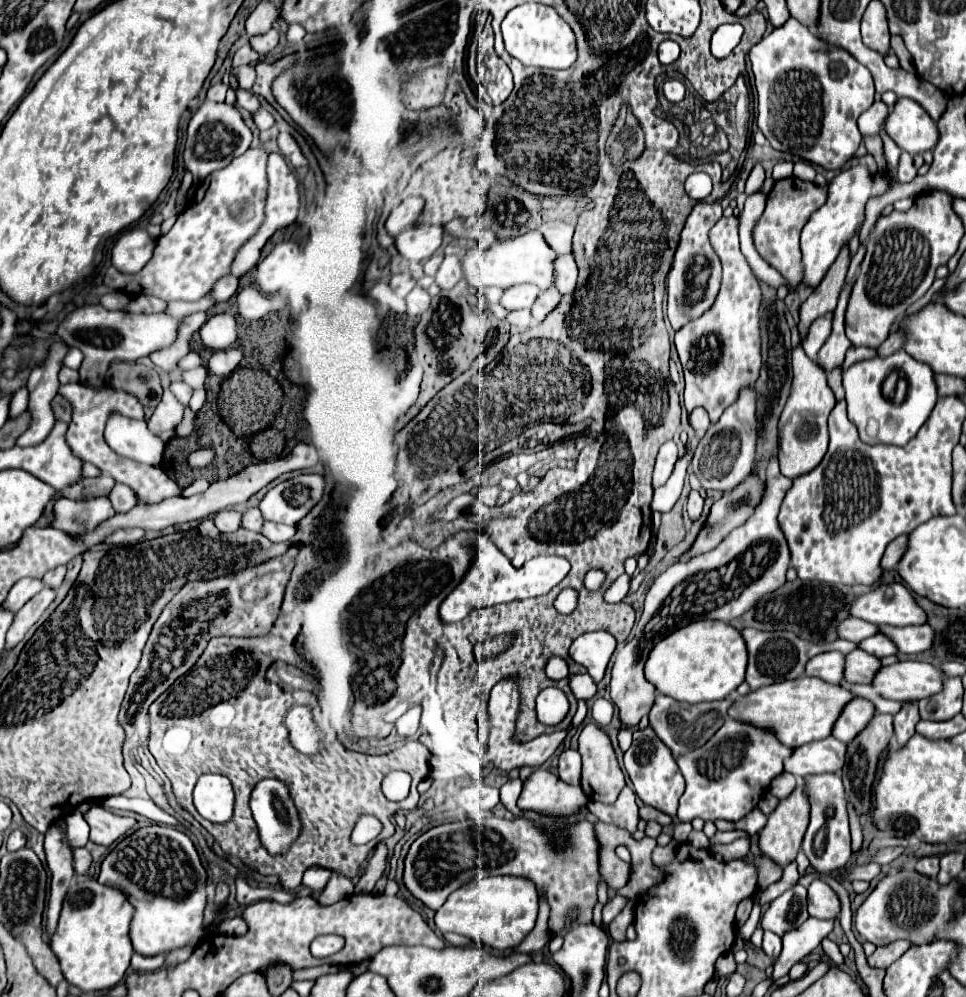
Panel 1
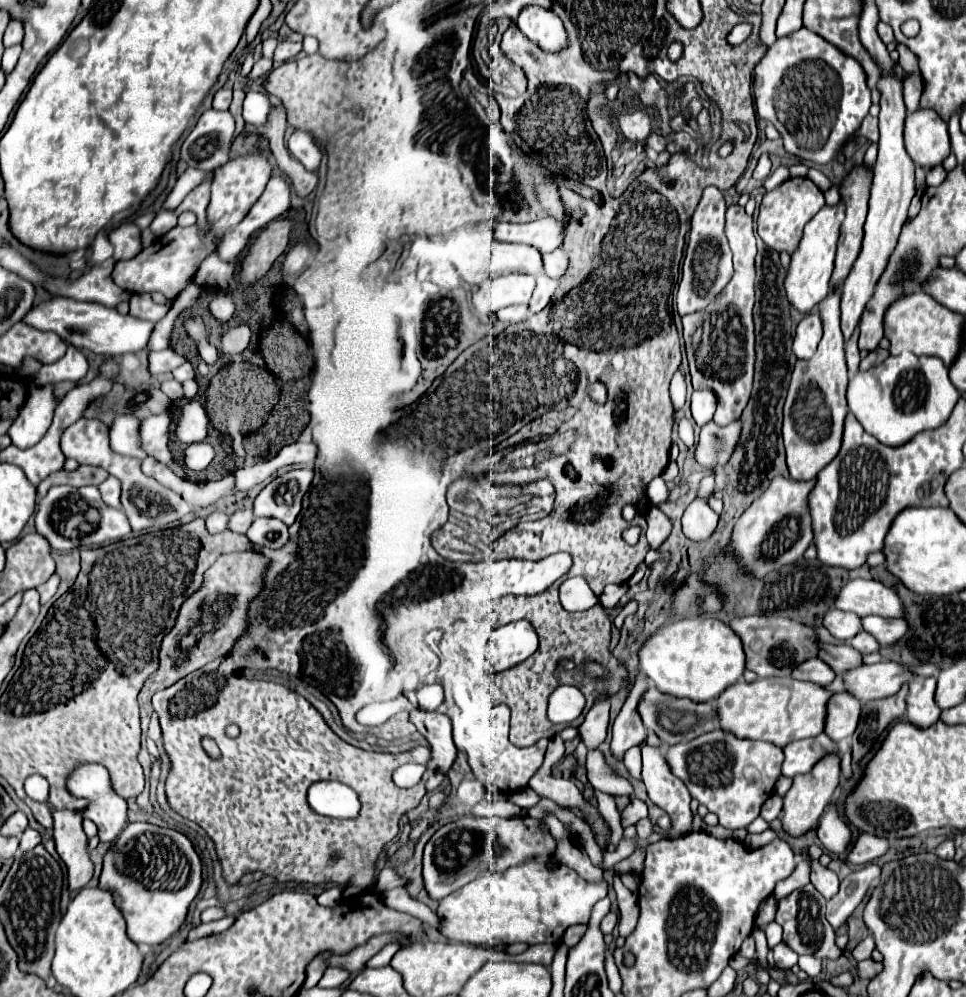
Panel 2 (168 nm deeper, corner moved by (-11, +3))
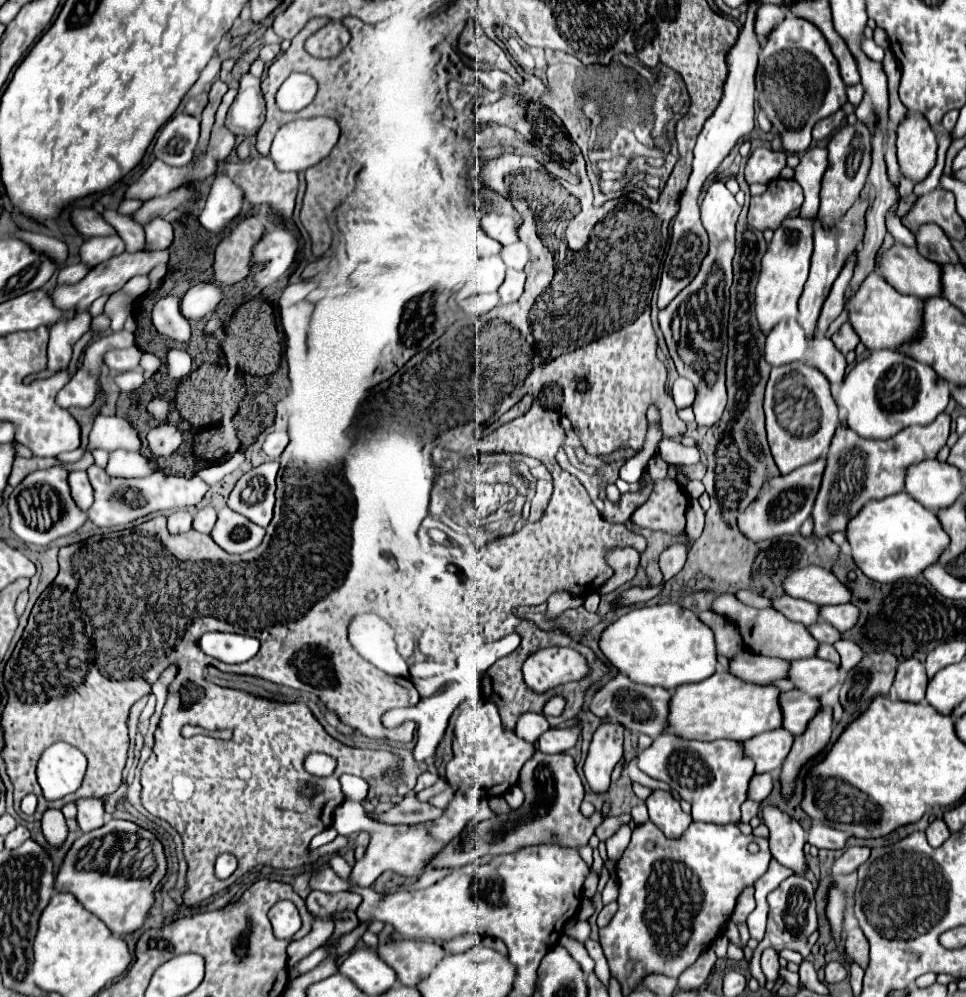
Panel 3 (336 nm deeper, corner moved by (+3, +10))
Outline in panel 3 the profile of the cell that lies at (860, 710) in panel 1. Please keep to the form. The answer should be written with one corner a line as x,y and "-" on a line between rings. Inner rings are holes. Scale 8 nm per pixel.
790,690
780,694
780,706
784,706
784,728
798,736
804,734
810,720
820,712
822,702
802,690

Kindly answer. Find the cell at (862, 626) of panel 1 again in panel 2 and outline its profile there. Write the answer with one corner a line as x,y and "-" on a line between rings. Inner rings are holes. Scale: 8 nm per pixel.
832,609
830,613
826,613
826,617
822,619
822,625
836,637
836,639
846,639
850,641
860,629
860,617
856,617
854,613
846,613
846,611
838,611

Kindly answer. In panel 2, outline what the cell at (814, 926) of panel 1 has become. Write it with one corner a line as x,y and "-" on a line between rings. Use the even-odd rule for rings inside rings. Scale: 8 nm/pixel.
870,863
854,873
850,873
840,883
840,891
828,901
828,909
826,909
826,919
830,921
830,925
834,929
838,929
846,923
846,919
864,899
872,879
878,879
878,877
880,877
880,867
876,863

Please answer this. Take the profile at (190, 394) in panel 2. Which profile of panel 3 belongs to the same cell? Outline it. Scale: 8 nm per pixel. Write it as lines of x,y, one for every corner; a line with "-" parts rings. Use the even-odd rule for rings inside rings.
144,354
142,362
140,362
146,378
154,378
154,374
162,368
162,360
160,360
160,358
152,358
152,356
154,356
154,354

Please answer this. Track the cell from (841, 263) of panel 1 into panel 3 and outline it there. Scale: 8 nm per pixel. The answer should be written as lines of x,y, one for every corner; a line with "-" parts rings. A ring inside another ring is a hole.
856,122
854,126
840,128
830,144
828,144
828,160
830,166
822,178
822,190
820,190
820,210
818,220
824,228
836,226
836,222
852,208
852,204
858,200
860,190
866,182
868,170
870,170
870,132
866,126

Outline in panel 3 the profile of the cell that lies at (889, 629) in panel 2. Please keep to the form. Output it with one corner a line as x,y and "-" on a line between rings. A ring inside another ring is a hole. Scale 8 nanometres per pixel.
846,604
846,606
824,606
822,608
822,618
826,622
830,622
832,626
836,626
840,632
846,632
852,626
856,626
856,622
860,618
860,610
854,604

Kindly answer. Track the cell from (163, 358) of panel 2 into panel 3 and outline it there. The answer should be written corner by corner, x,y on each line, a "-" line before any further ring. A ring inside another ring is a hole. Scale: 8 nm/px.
130,346
130,348
120,348
120,350
110,350
104,360
112,372
126,372
126,370
136,370
142,356
144,356
142,348

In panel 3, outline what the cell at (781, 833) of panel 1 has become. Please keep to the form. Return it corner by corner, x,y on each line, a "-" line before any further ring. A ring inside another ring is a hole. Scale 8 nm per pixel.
824,706
824,710
820,710
820,714
816,714
816,718
808,724
808,730
796,736
794,746
782,764
780,786
784,800
792,798
794,782
798,778
798,772
806,766
806,762
810,762
828,748
830,734
832,734
832,710

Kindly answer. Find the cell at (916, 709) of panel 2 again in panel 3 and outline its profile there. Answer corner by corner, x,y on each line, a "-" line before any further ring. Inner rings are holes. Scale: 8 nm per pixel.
916,658
908,660
908,662
900,662
898,666
898,674
894,680
894,694
898,700
902,702
924,702
926,698
926,670
924,664

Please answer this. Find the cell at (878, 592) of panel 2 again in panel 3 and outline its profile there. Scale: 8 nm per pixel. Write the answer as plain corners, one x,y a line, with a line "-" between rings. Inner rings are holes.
806,566
804,570
796,570
784,582
786,594
792,598
802,598
820,606
830,604
848,604
852,602
852,594
830,570
818,566

